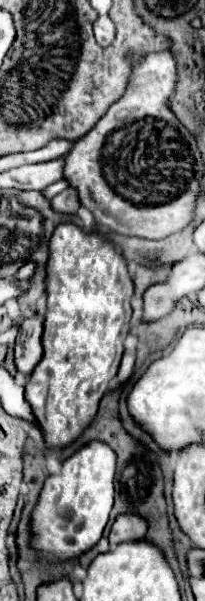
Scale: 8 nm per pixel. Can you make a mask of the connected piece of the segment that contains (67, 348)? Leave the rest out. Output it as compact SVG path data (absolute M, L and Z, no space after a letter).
M62 223L60 227L56 227L50 243L50 259L46 269L48 313L44 319L42 335L44 355L40 363L34 367L24 387L24 399L32 409L46 449L66 449L82 435L84 429L90 427L92 419L98 413L98 403L102 395L108 391L112 379L118 373L118 365L124 351L122 341L130 331L132 315L130 301L134 295L134 285L128 275L126 261L116 251L112 241L96 233L84 233L80 227L72 223Z

